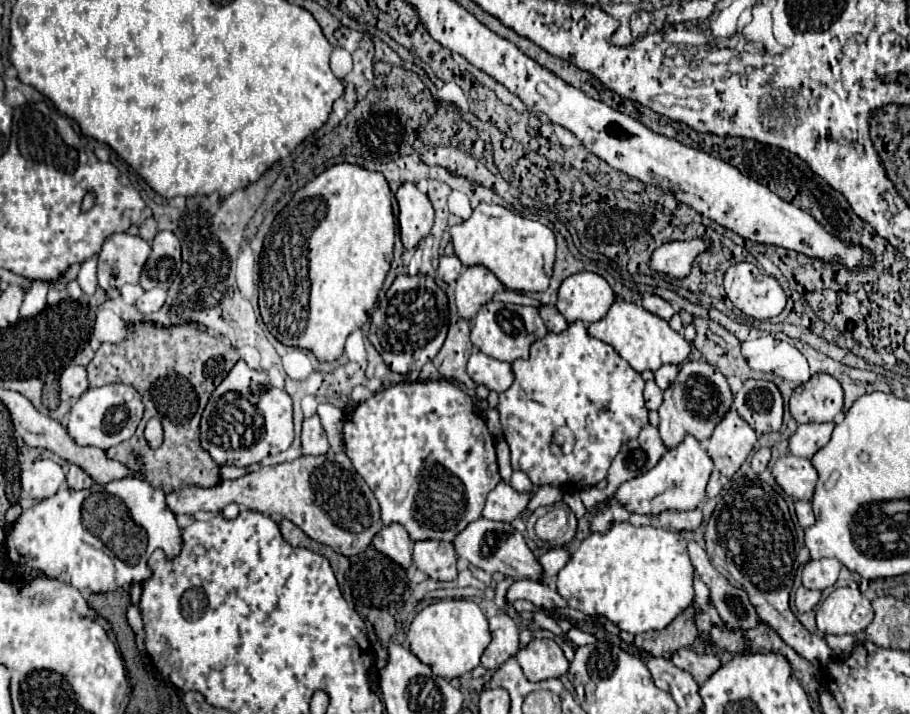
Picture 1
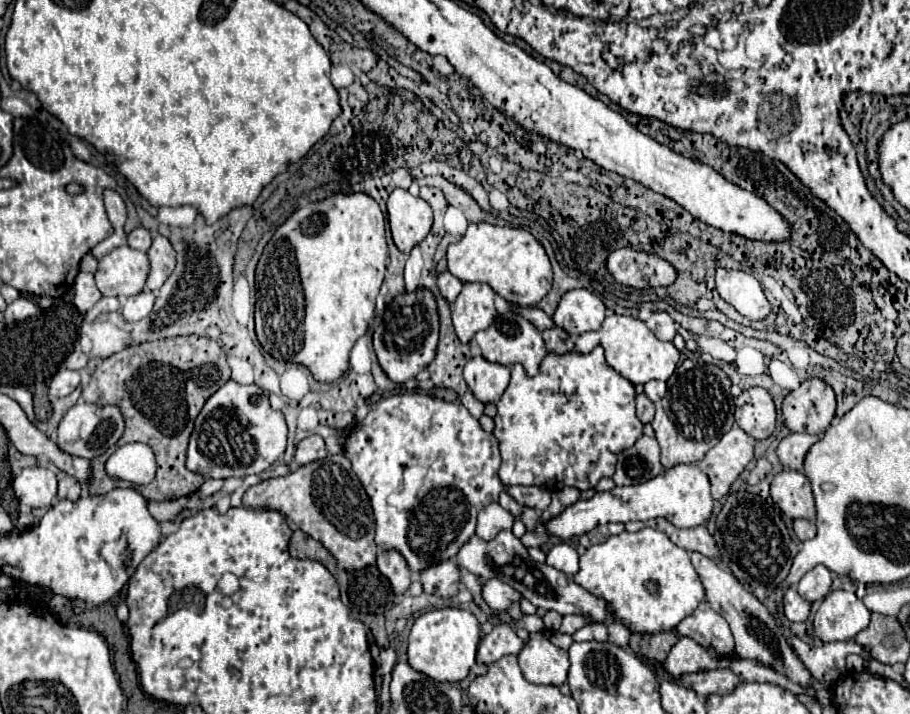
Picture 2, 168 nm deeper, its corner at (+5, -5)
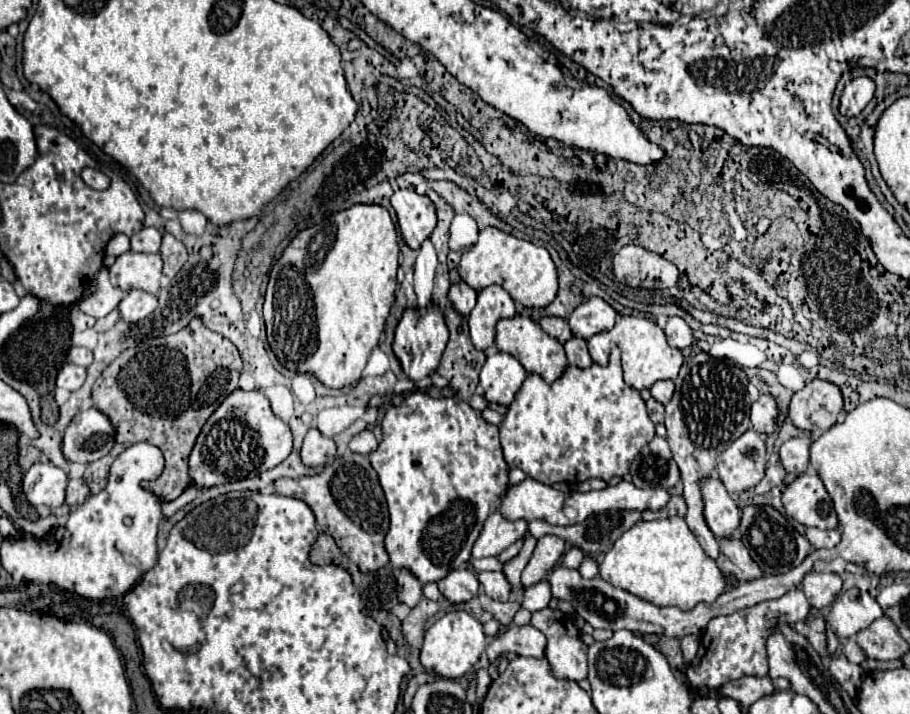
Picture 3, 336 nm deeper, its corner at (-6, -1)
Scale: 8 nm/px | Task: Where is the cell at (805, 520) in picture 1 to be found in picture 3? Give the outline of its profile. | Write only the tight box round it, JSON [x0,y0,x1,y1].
[806,528,840,548]

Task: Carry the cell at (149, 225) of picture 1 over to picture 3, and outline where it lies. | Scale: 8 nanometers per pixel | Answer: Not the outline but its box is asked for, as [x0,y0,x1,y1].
[130,228,162,252]

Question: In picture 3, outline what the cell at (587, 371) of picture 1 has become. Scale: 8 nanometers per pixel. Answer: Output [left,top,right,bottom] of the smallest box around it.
[500,348,654,484]

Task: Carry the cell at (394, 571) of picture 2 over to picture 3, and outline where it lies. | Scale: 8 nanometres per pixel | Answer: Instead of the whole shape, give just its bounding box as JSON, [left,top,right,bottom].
[396,570,422,608]

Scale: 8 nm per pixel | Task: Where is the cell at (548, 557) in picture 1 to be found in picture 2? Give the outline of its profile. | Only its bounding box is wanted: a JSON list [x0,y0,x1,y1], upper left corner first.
[547,542,579,576]

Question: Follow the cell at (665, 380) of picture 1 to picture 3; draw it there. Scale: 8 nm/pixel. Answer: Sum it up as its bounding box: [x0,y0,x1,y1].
[650,380,674,404]

